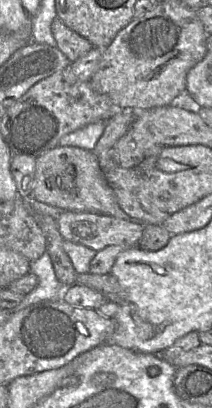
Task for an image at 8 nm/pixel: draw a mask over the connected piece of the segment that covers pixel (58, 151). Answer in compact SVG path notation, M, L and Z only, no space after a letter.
M57 146L55 148L50 149L49 151L47 151L46 153L44 153L43 155L41 155L36 159L35 181L34 181L34 189L32 191L32 196L39 202L54 206L54 207L58 207L63 211L69 211L69 212L91 212L91 213L114 216L114 211L117 210L117 208L121 208L117 202L117 199L115 197L115 194L111 186L107 182L100 168L98 156L95 155L90 150L82 149L79 147Z

